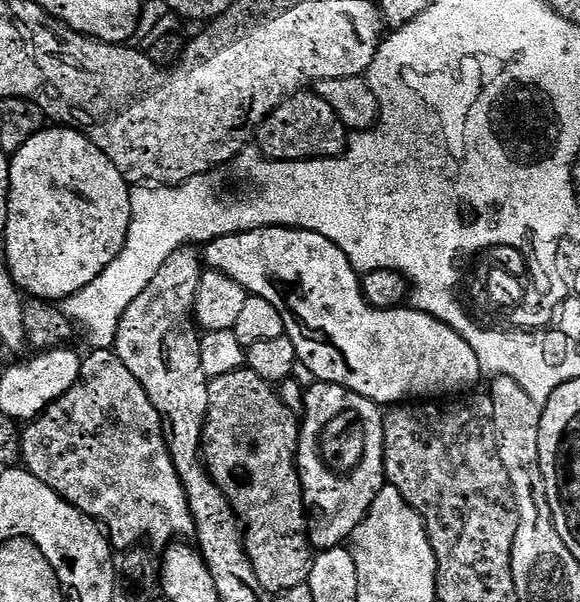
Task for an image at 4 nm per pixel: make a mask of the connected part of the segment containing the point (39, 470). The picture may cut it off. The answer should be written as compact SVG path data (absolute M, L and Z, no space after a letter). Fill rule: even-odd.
M98 348L88 354L90 356L86 355L81 361L81 373L75 382L75 386L71 386L69 393L49 405L49 409L41 413L37 419L30 420L24 425L21 433L21 464L25 471L30 472L35 478L39 478L39 482L51 486L51 490L55 490L55 494L63 497L68 504L75 506L80 512L97 521L107 533L110 545L118 553L124 554L129 549L144 544L152 546L154 549L158 548L157 550L164 550L182 538L196 537L197 527L189 505L187 490L175 470L175 462L171 460L169 447L165 441L165 432L161 429L161 416L155 410L151 398L147 398L147 390L143 390L139 378L135 378L135 374L131 374L131 370L127 370L127 366L123 366L123 362L117 357L116 351Z

